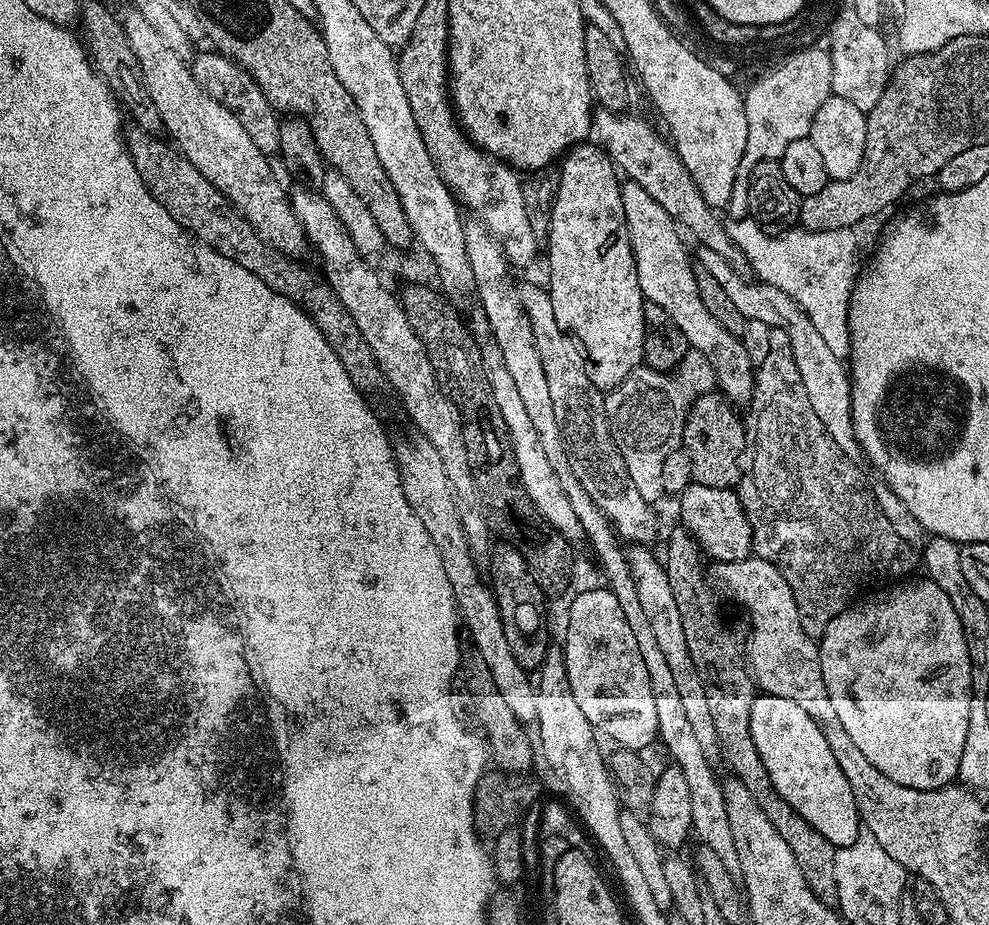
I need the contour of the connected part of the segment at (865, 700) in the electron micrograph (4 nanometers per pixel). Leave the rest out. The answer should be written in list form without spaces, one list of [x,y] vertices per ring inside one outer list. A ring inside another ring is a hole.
[[[908,578],[903,582],[893,583],[880,590],[885,590],[885,592],[877,591],[872,594],[877,594],[877,596],[869,595],[864,598],[869,598],[869,600],[861,599],[845,608],[843,612],[834,617],[830,626],[826,626],[823,636],[819,637],[818,647],[822,666],[822,682],[826,682],[826,694],[830,694],[830,702],[838,714],[838,722],[842,722],[846,734],[850,734],[854,746],[858,746],[859,752],[870,761],[870,766],[874,766],[874,770],[882,770],[882,774],[886,774],[886,778],[890,778],[890,782],[898,782],[898,786],[906,786],[914,790],[934,790],[935,788],[947,788],[960,775],[962,745],[966,742],[966,729],[970,726],[972,667],[970,666],[970,654],[966,650],[966,634],[962,634],[962,622],[958,618],[958,610],[954,610],[954,602],[950,602],[950,598],[946,598],[946,593],[933,580],[916,579]]]

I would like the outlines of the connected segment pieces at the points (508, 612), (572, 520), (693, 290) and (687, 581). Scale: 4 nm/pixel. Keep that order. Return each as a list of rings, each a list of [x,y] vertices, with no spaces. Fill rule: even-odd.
[[[507,542],[497,543],[493,547],[486,576],[496,598],[498,614],[502,618],[502,630],[506,633],[506,643],[510,645],[510,654],[514,654],[518,666],[525,668],[529,674],[535,673],[544,665],[550,647],[547,634],[540,632],[544,628],[544,592],[538,582],[534,582],[534,574],[530,574],[526,558],[513,544]]]
[[[484,338],[480,340],[480,353],[484,368],[488,372],[488,381],[494,390],[494,403],[506,422],[506,430],[510,434],[510,442],[514,446],[514,458],[518,462],[518,474],[530,502],[566,538],[573,546],[579,545],[579,540],[585,539],[582,522],[578,522],[578,514],[574,514],[574,506],[570,506],[570,498],[566,498],[566,490],[562,490],[562,482],[558,482],[558,474],[554,474],[554,466],[550,466],[549,459],[542,450],[542,442],[538,442],[538,433],[526,414],[524,403],[514,381],[510,378],[510,370],[506,370],[506,362],[502,360],[502,350],[498,348],[495,340]]]
[[[631,182],[621,183],[620,197],[622,210],[626,218],[626,230],[630,234],[630,246],[634,254],[634,266],[638,270],[638,286],[645,300],[658,302],[674,318],[674,326],[682,330],[689,348],[697,348],[706,358],[710,358],[710,366],[714,366],[716,388],[724,391],[728,400],[736,404],[747,405],[752,399],[754,365],[746,358],[746,350],[739,336],[730,334],[730,330],[717,322],[706,310],[702,302],[702,294],[698,294],[696,268],[690,252],[684,249],[685,237],[674,218],[642,190],[642,186]]]
[[[676,526],[668,536],[668,560],[665,559],[663,565],[670,578],[670,590],[674,590],[674,602],[678,602],[678,614],[682,614],[682,631],[686,634],[686,647],[690,650],[694,666],[698,666],[698,678],[702,678],[702,687],[706,689],[710,714],[714,717],[714,730],[718,730],[720,756],[732,767],[731,775],[734,779],[742,782],[742,786],[746,786],[746,790],[754,794],[762,814],[770,818],[770,826],[774,826],[778,834],[782,834],[786,846],[790,846],[798,867],[802,869],[802,878],[806,878],[806,886],[814,890],[814,894],[823,904],[835,905],[838,898],[838,877],[834,867],[837,848],[826,838],[822,838],[822,834],[818,834],[818,830],[814,830],[814,826],[810,826],[810,822],[806,822],[806,818],[802,818],[802,814],[798,814],[794,806],[790,806],[790,802],[786,802],[786,798],[778,794],[778,790],[774,790],[774,782],[770,782],[770,774],[766,774],[766,766],[762,763],[762,757],[758,755],[754,737],[750,732],[750,708],[757,698],[758,685],[746,659],[746,624],[741,613],[739,611],[736,613],[730,605],[724,604],[723,598],[716,593],[717,585],[710,576],[708,581],[708,576],[704,573],[704,562],[706,560],[699,542],[684,527]]]

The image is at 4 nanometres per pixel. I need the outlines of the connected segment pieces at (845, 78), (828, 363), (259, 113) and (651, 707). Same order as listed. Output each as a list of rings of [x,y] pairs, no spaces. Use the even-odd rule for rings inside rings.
[[[844,10],[836,16],[826,32],[826,47],[832,67],[832,95],[854,102],[858,110],[866,114],[882,98],[888,88],[890,64],[888,68],[888,44],[879,27],[871,28],[860,21],[858,14]]]
[[[703,246],[697,249],[694,256],[699,267],[704,268],[706,274],[710,274],[717,280],[718,286],[722,286],[723,292],[733,300],[734,306],[742,310],[745,320],[766,322],[772,328],[781,328],[789,335],[794,363],[798,368],[799,377],[802,378],[803,389],[806,390],[811,409],[818,414],[819,421],[826,428],[826,433],[830,434],[830,438],[834,438],[842,453],[855,462],[863,461],[864,451],[860,448],[858,438],[854,434],[852,383],[845,361],[832,353],[826,341],[818,335],[814,322],[810,322],[808,315],[785,292],[778,290],[778,286],[761,284],[747,275],[736,272],[734,266],[727,264],[722,254],[714,254],[714,250]]]
[[[215,50],[207,51],[197,51],[190,64],[198,86],[202,86],[202,90],[206,90],[210,98],[222,102],[222,106],[226,106],[226,110],[230,110],[230,114],[234,114],[234,118],[242,122],[246,134],[250,134],[250,139],[254,146],[258,146],[258,150],[265,154],[279,153],[278,130],[281,117],[266,98],[266,94],[262,94],[262,86],[258,86],[252,75],[241,64],[235,64],[229,56]]]
[[[607,586],[588,588],[572,600],[568,608],[568,625],[564,628],[564,665],[570,678],[570,690],[574,690],[574,699],[586,718],[590,718],[592,727],[601,737],[609,736],[613,745],[621,748],[641,750],[655,745],[658,740],[659,724],[654,694],[651,693],[650,675],[646,672],[642,653],[638,651],[638,642],[634,638],[618,598]]]

